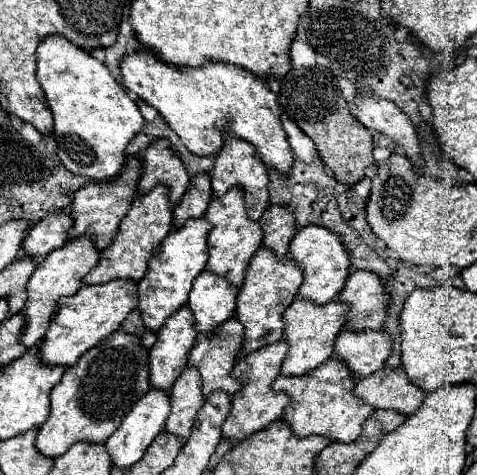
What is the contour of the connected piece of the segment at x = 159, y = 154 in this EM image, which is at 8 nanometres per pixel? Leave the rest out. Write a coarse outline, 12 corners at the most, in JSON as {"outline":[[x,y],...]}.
{"outline":[[167,139],[145,149],[139,193],[169,185],[173,203],[189,185]]}

